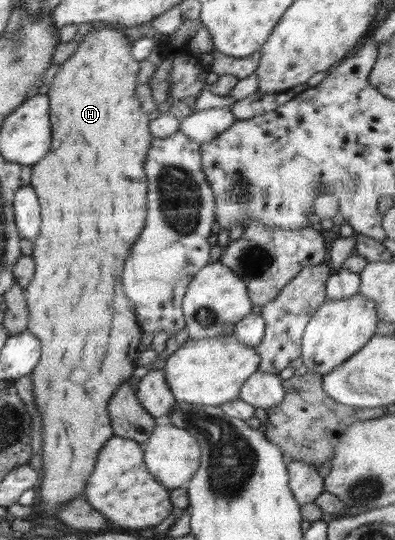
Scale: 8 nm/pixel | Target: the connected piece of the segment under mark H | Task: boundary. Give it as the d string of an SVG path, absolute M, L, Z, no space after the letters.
M102 25L100 29L94 29L88 35L79 35L82 41L78 45L77 50L60 65L59 72L50 83L51 88L46 94L50 102L51 129L53 129L53 143L49 153L43 157L43 163L35 163L33 165L33 177L31 177L31 187L35 189L41 207L41 237L35 241L35 249L33 249L33 259L37 265L37 271L31 279L31 283L24 288L26 296L26 304L29 310L29 321L27 331L39 337L41 341L41 361L31 371L32 379L32 398L35 399L35 405L43 417L43 447L41 447L41 461L43 462L43 480L41 481L41 489L39 489L39 509L47 515L58 513L67 502L75 500L79 497L79 493L85 491L85 483L97 463L97 455L103 449L103 445L114 437L110 416L107 415L107 403L120 389L121 383L125 383L131 373L134 373L135 365L137 365L137 357L140 357L141 338L143 331L138 324L138 319L135 319L135 309L131 305L131 301L125 297L125 293L121 291L121 273L123 273L123 263L129 255L131 245L137 241L143 225L146 223L146 215L148 210L147 194L148 183L147 174L144 170L144 163L147 157L147 150L151 147L152 133L149 131L149 117L140 106L139 96L135 96L135 91L138 90L139 83L137 75L139 71L139 62L133 57L133 45L129 44L125 33L121 33L119 29Z

